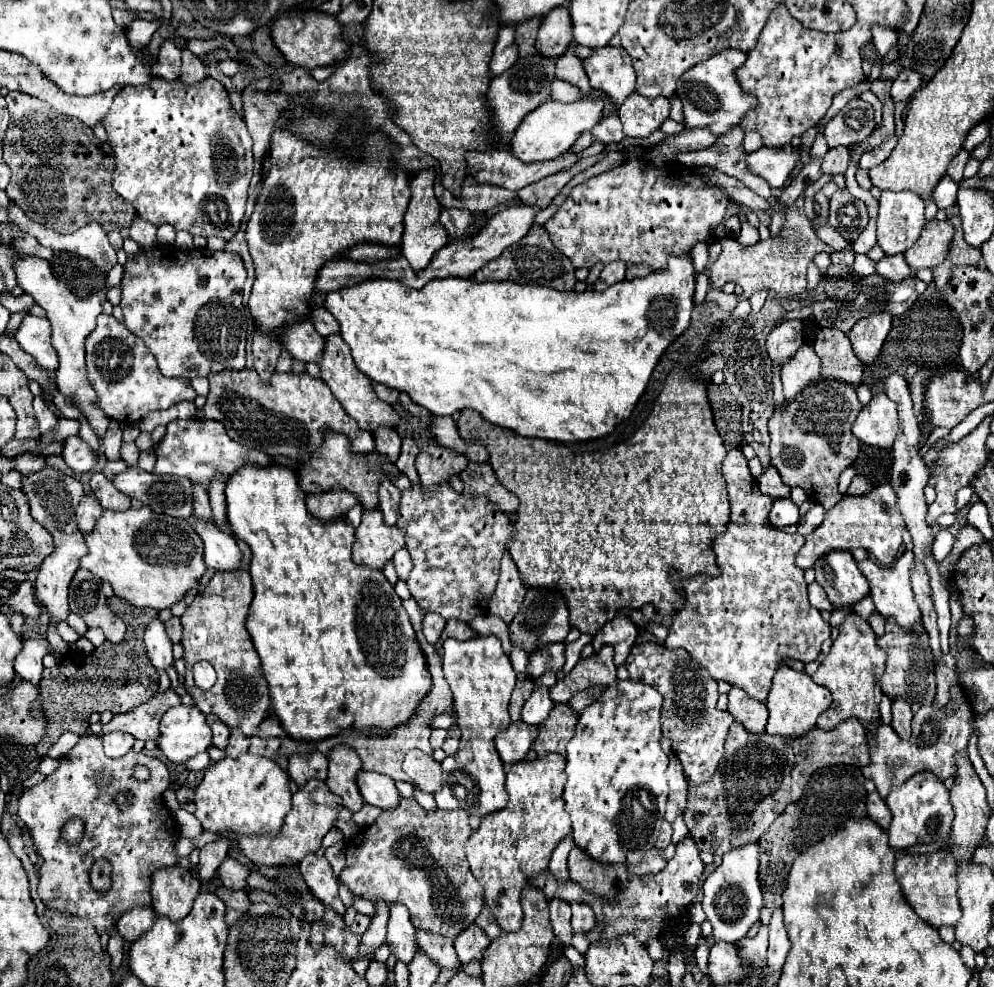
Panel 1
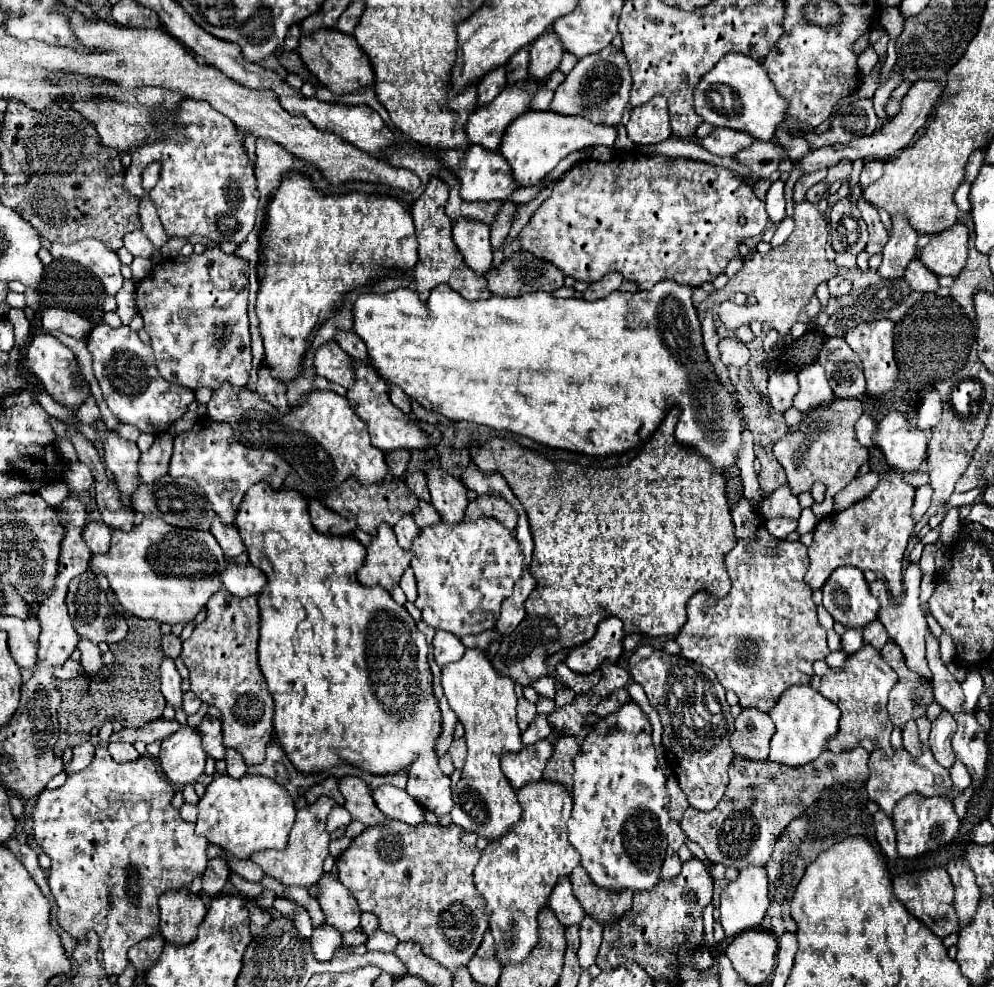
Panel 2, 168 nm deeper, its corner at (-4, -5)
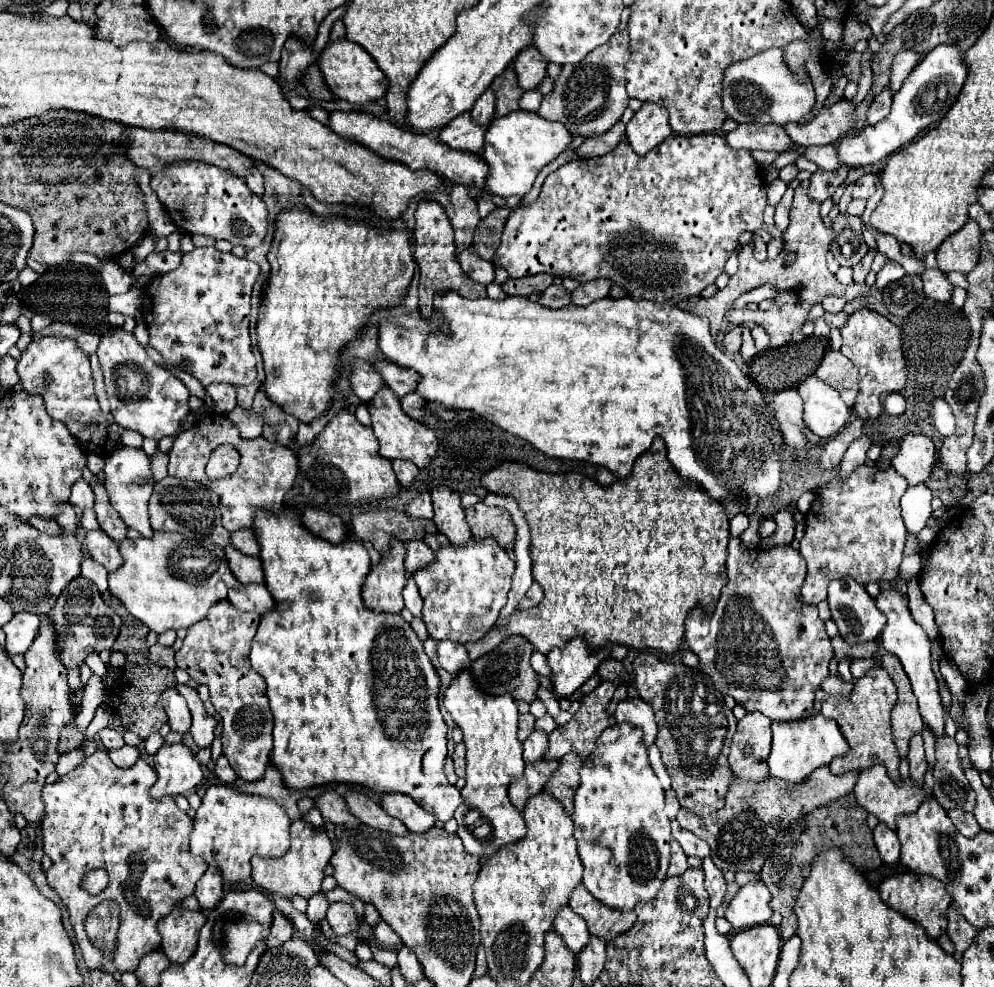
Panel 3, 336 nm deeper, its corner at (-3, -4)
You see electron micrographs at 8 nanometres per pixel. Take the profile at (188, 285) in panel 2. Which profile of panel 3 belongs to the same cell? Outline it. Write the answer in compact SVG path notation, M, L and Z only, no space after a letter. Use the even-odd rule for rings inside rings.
M194 248L182 254L182 262L174 272L156 276L144 288L144 320L150 332L150 346L164 358L166 364L180 368L200 380L202 386L222 382L234 386L248 386L256 378L256 360L250 350L248 314L250 314L250 292L256 282L260 268L238 258L232 252L218 252L216 248Z

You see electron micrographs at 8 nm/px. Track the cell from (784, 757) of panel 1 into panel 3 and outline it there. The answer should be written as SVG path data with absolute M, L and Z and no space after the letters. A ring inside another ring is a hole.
M828 766L812 772L812 776L808 776L804 784L784 784L774 776L768 776L762 782L740 780L738 776L732 776L730 788L724 798L726 804L716 812L716 824L712 824L712 814L696 816L694 812L688 812L684 808L678 810L676 820L680 822L682 828L694 832L698 838L710 844L712 848L710 858L720 870L760 872L772 850L774 838L780 830L788 828L790 822L798 820L802 814L810 812L812 808L824 806L840 796L850 794L856 786L858 776L860 772L844 772L836 776L830 772Z

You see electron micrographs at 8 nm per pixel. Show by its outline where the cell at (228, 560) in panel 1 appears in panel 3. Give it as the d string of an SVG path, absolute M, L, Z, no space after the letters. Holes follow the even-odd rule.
M242 584L238 590L228 592L228 600L242 612L264 614L272 610L274 600L264 584Z

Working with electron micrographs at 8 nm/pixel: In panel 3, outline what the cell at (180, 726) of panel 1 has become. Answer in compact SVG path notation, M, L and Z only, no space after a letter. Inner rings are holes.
M184 742L164 744L154 754L154 770L158 782L150 790L152 798L188 794L202 780L202 766Z

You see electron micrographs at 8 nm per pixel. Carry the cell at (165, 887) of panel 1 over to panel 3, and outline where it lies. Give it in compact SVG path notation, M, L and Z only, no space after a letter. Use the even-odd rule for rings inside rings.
M180 904L172 912L158 920L158 930L162 936L162 952L174 964L184 964L196 950L198 932L204 926L206 916L200 910L188 910Z

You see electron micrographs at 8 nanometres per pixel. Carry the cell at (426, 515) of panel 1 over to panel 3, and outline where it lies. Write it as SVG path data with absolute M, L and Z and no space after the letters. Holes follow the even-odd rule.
M472 538L464 546L444 544L434 552L434 560L412 574L424 600L422 620L434 640L476 642L498 620L506 604L512 584L514 560L508 550L500 548L496 540Z

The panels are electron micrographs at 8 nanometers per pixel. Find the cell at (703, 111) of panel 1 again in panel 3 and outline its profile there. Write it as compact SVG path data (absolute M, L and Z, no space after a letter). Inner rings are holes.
M770 48L752 58L730 64L722 80L722 108L738 124L788 124L802 120L814 106L812 82L792 78L780 48Z

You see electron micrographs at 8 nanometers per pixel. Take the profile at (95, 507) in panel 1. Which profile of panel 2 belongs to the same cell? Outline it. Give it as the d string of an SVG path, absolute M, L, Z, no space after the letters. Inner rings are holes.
M91 521L83 529L83 539L85 539L85 543L87 543L87 547L91 549L93 555L107 553L109 551L109 541L111 541L111 529L103 523Z

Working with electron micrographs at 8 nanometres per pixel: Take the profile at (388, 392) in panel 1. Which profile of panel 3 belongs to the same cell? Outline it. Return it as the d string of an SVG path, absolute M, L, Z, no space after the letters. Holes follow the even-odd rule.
M410 392L408 396L400 398L400 404L402 404L404 412L406 412L410 418L422 420L422 416L424 416L424 404L426 404L426 400L424 400L424 398L420 398L416 392Z

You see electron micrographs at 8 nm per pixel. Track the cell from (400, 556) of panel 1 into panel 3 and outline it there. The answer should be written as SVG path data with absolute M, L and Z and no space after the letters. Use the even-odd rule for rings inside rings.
M408 578L406 586L404 586L404 602L406 602L406 608L414 616L420 616L420 612L422 612L422 598L420 598L418 588L416 588L416 584L414 584L412 578Z

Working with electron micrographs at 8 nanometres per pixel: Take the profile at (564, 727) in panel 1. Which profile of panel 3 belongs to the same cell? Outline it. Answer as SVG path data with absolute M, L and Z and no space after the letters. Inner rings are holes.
M568 752L568 756L560 760L558 770L552 774L552 780L548 780L548 784L544 786L544 792L558 798L564 804L564 810L568 814L572 814L574 810L574 792L580 784L580 778L578 778L580 766L582 766L580 756L576 756L574 752Z

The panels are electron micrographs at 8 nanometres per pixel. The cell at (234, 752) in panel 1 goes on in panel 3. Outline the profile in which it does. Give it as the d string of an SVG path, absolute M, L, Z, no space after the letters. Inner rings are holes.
M222 754L218 760L216 760L216 776L224 782L224 784L232 784L236 780L236 772L234 768L228 764L228 758Z

